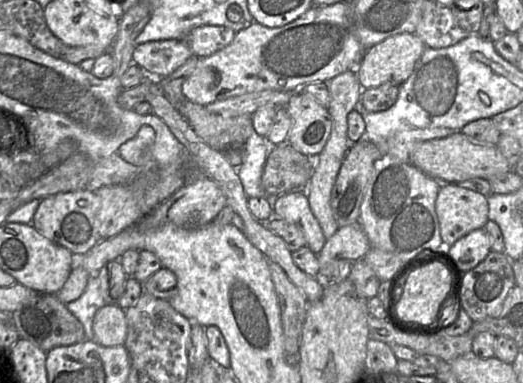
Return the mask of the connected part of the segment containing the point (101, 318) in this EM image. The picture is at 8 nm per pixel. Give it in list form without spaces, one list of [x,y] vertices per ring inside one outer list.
[[[117,304],[100,308],[93,320],[94,340],[103,347],[124,345],[127,336],[125,310]]]

